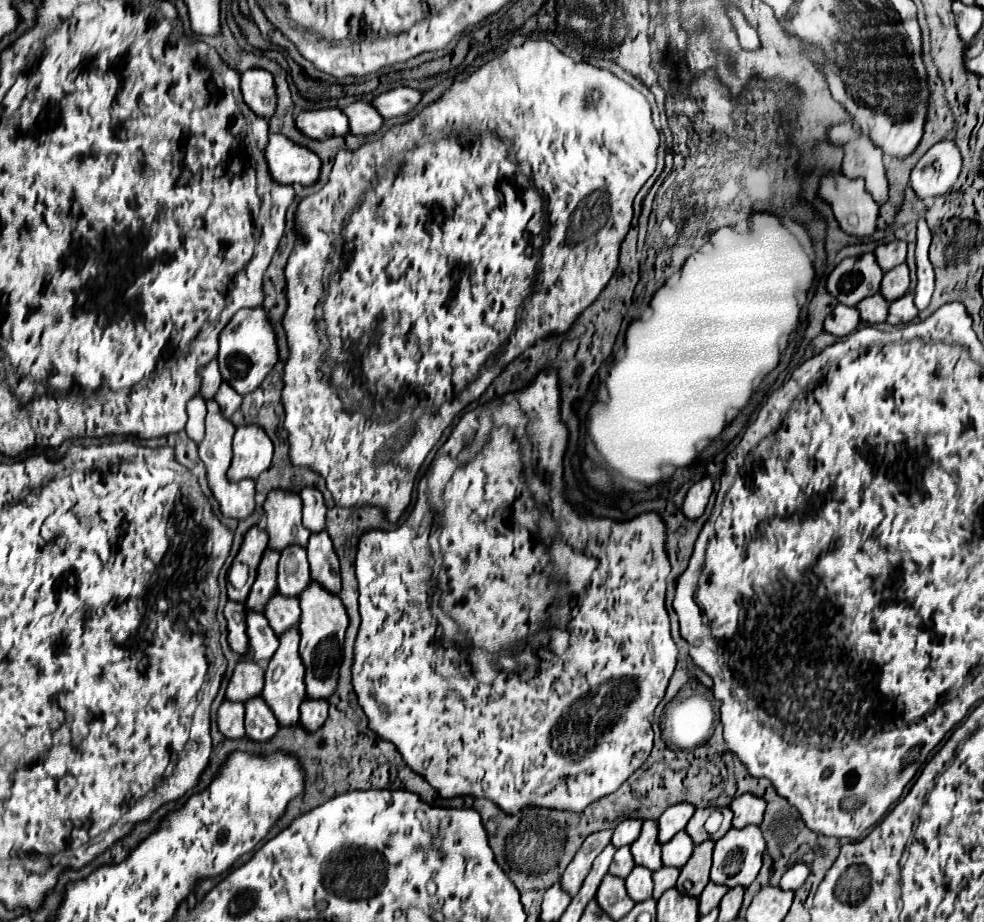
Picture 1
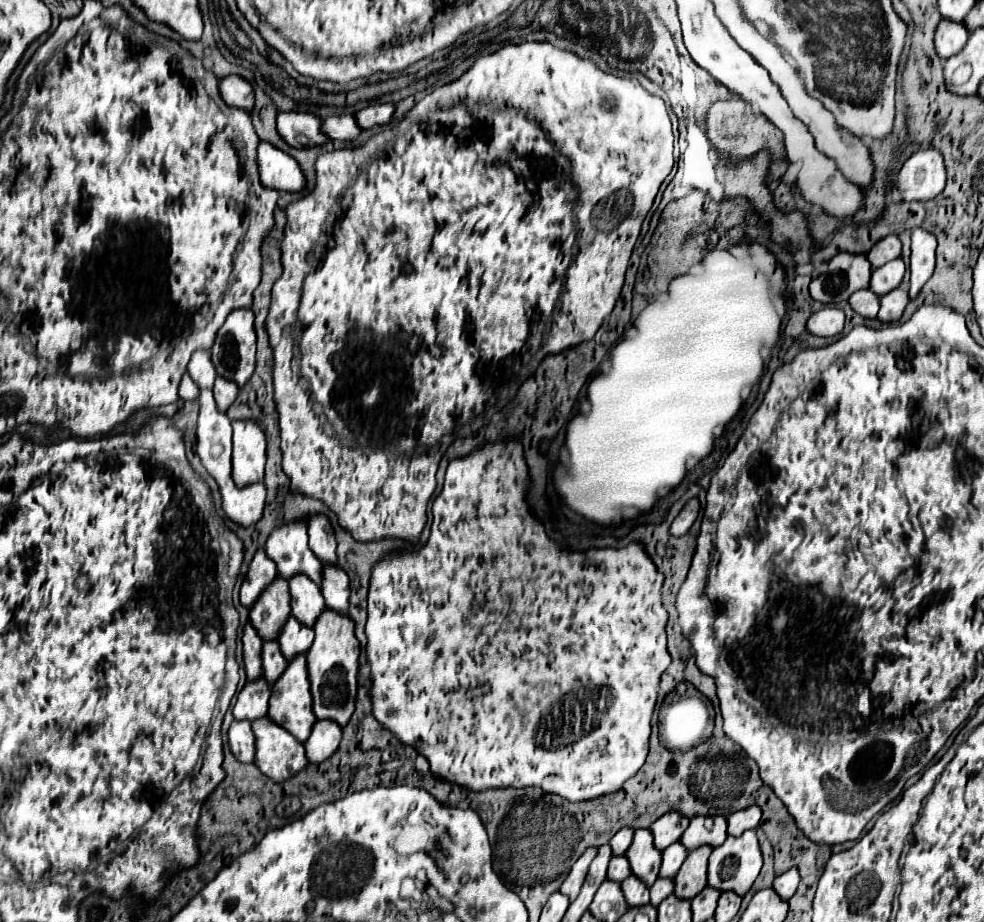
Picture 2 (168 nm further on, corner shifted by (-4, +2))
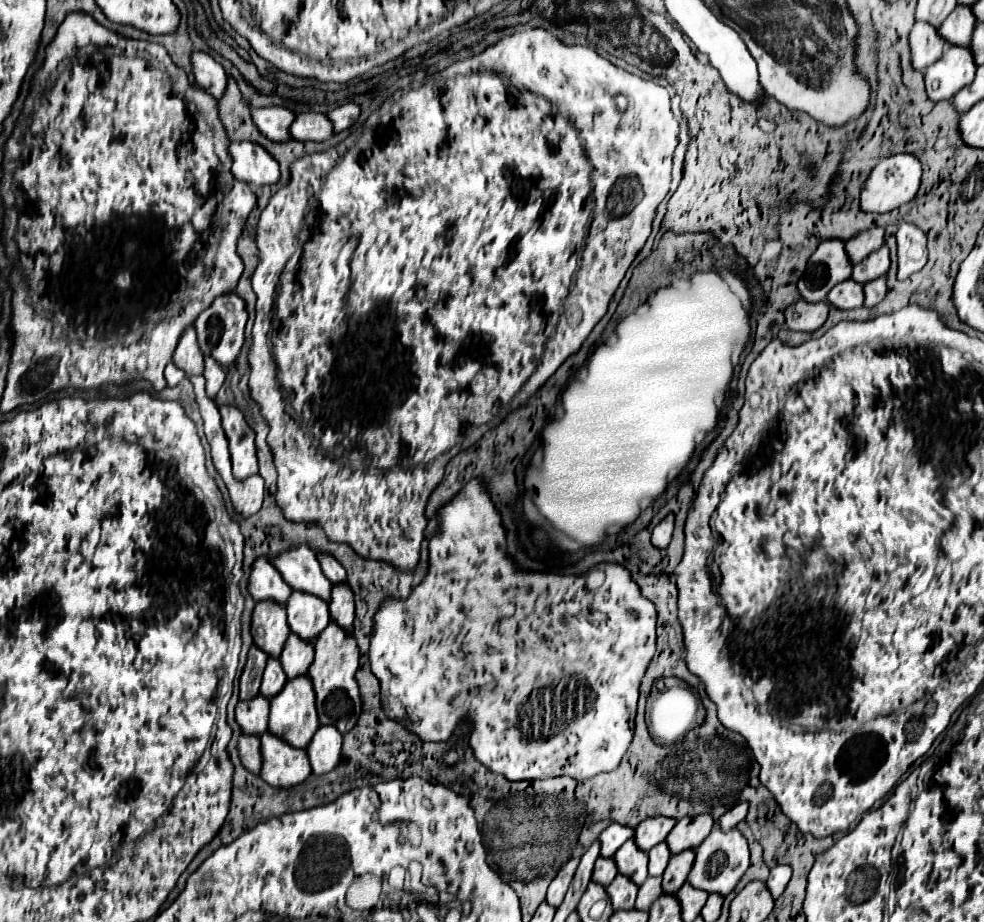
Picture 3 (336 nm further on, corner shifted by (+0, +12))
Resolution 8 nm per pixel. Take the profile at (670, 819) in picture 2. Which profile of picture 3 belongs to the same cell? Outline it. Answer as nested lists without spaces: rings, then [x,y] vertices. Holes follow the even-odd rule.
[[[649,818],[643,820],[637,828],[635,828],[635,844],[639,850],[649,852],[655,844],[663,842],[667,838],[667,834],[671,832],[671,828],[675,826],[673,818]]]

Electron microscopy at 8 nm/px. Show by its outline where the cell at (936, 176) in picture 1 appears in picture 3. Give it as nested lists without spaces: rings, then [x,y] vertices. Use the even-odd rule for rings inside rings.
[[[897,154],[897,156],[889,156],[883,158],[867,176],[863,188],[861,188],[861,198],[859,198],[859,208],[867,214],[885,214],[891,212],[895,208],[899,208],[901,204],[907,204],[909,200],[913,200],[913,196],[919,190],[921,184],[921,164],[913,154]]]

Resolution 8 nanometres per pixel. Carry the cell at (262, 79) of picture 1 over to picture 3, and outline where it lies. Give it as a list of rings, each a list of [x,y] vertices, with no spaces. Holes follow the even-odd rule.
[[[193,50],[191,52],[191,66],[193,66],[193,76],[195,76],[197,86],[201,86],[213,98],[223,96],[225,86],[227,86],[227,74],[219,62],[215,62],[205,52]]]

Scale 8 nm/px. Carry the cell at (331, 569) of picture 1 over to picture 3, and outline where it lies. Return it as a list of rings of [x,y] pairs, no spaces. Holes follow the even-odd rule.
[[[347,584],[333,586],[331,604],[329,604],[331,620],[343,628],[347,634],[353,634],[353,616],[355,616],[355,604],[353,604],[353,592]]]

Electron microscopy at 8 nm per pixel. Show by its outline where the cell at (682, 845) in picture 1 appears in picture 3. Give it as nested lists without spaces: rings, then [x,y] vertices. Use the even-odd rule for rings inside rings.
[[[665,842],[657,844],[657,848],[651,848],[647,852],[649,856],[649,876],[663,876],[665,868],[667,868],[667,862],[671,858],[671,852],[667,848]]]

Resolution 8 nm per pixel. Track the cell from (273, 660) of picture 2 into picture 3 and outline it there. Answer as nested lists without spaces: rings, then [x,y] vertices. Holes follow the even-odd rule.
[[[269,658],[265,674],[263,674],[263,684],[261,684],[261,696],[265,696],[267,700],[271,700],[275,696],[275,692],[281,692],[281,688],[285,686],[287,676],[279,664],[279,660]]]

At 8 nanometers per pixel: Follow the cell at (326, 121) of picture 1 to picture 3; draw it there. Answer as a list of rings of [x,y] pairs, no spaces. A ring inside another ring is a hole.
[[[269,106],[269,108],[251,108],[251,118],[257,130],[275,142],[289,140],[289,126],[295,118],[295,114],[281,106]]]

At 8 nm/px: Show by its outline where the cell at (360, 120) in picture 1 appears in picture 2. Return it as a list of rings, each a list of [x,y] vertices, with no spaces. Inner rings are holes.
[[[343,114],[343,116],[329,116],[323,122],[323,130],[331,140],[341,140],[341,142],[353,142],[355,138],[359,138],[359,134],[363,132],[357,126],[357,120],[353,118],[353,114]]]

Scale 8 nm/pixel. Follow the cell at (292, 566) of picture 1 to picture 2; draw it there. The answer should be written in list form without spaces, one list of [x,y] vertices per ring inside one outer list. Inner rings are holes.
[[[297,574],[297,578],[289,578],[289,590],[291,590],[291,614],[307,624],[313,626],[317,616],[325,610],[325,600],[321,596],[321,590],[315,582],[309,582],[305,574]]]

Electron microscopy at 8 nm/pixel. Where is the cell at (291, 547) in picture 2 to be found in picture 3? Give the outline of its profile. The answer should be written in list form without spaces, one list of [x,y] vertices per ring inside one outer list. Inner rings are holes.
[[[307,546],[291,548],[289,552],[277,556],[273,560],[273,566],[281,572],[283,580],[293,590],[313,594],[329,604],[333,584],[329,584],[329,580],[325,580],[325,574],[321,572],[319,560],[313,550],[309,550]]]

